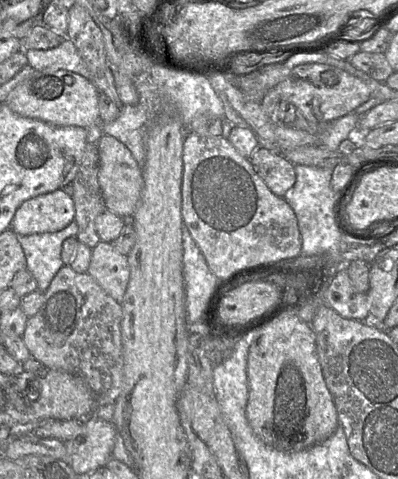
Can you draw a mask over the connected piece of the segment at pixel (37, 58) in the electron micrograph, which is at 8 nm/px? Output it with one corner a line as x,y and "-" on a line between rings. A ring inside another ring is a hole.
64,38
55,48
25,51
28,65
35,70
63,69
90,79
90,72
74,44

